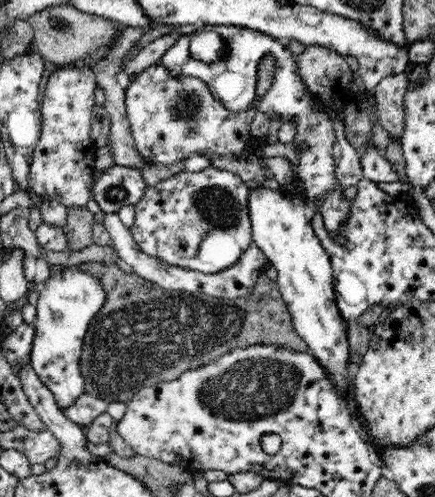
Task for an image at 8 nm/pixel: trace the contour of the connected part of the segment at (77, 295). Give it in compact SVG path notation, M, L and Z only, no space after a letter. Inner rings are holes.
M80 265L50 270L36 296L35 335L30 353L31 368L54 395L58 409L64 411L85 393L80 370L82 345L89 324L106 302L106 291L93 275L81 271Z

